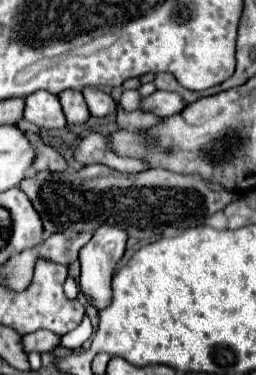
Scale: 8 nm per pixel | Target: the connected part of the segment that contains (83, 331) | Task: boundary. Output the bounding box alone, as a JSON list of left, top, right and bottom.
[60,316,92,350]

